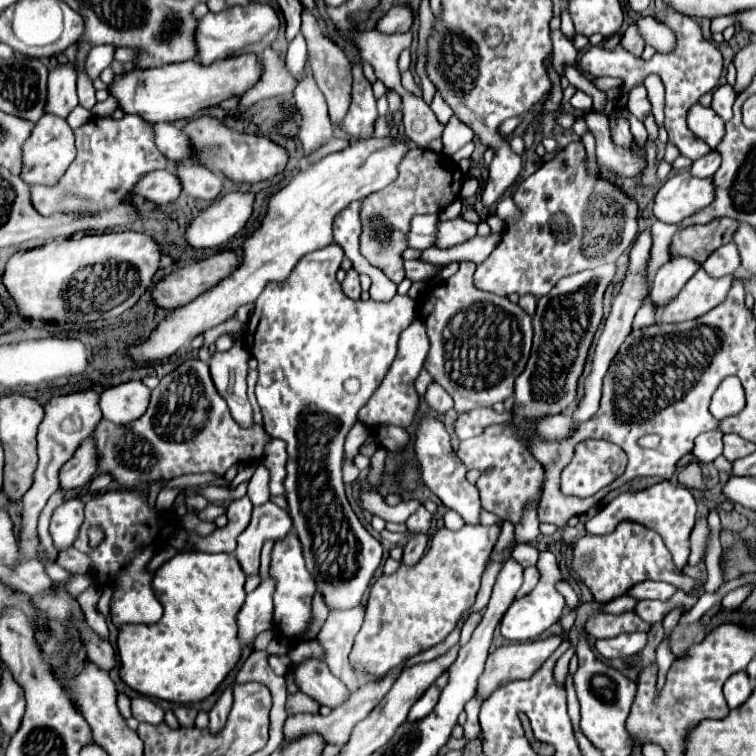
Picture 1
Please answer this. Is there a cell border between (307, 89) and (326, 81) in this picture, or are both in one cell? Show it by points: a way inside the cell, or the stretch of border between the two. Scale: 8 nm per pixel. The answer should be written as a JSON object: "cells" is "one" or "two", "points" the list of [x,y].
{"cells":"two","points":[[307,61],[311,66],[317,87],[325,96],[330,120],[335,125]]}

